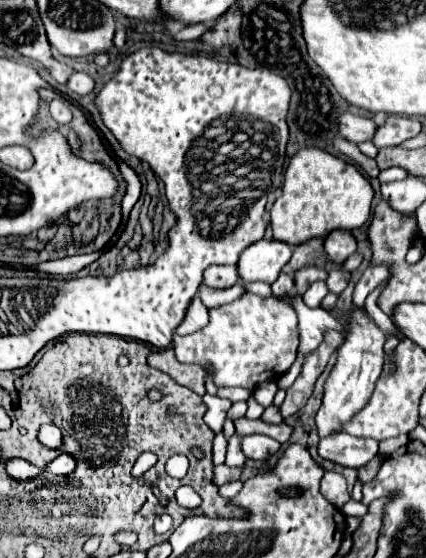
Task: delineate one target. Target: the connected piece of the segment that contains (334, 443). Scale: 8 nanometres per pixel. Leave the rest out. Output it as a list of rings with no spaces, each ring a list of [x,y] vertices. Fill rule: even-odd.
[[[333,432],[319,442],[319,456],[349,468],[361,468],[377,454],[377,440],[349,436],[347,432]]]

